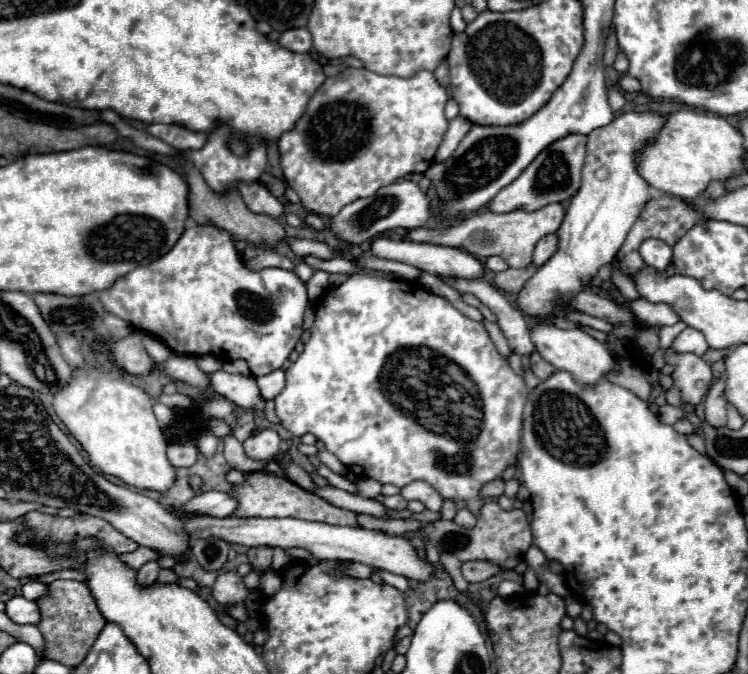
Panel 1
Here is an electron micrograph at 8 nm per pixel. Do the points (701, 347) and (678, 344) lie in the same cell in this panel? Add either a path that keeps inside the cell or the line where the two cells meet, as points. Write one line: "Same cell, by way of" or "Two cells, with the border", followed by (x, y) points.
Same cell, by way of (690, 341)

